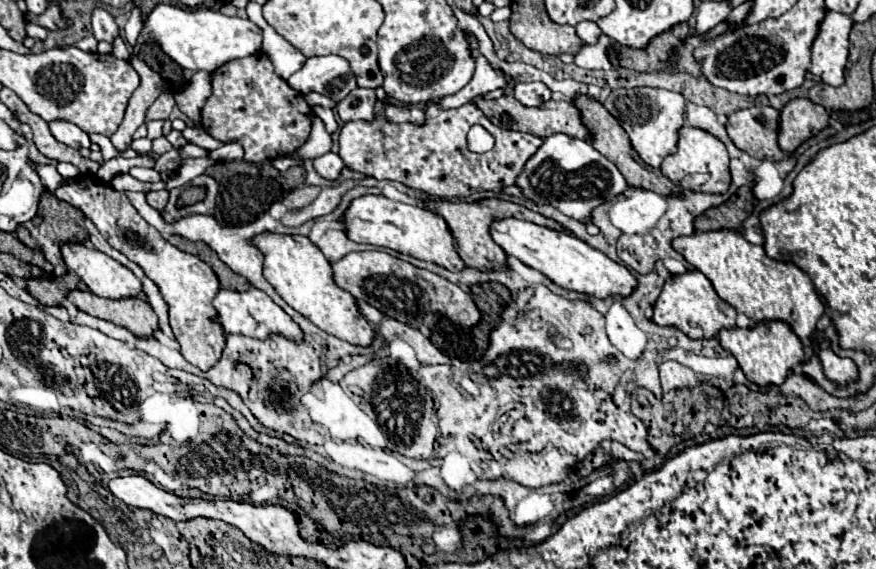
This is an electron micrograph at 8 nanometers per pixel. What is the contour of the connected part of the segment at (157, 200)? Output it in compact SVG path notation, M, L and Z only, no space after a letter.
M157 190L157 192L147 192L147 204L157 208L157 210L163 210L165 204L167 204L167 198L169 198L169 192L167 190Z

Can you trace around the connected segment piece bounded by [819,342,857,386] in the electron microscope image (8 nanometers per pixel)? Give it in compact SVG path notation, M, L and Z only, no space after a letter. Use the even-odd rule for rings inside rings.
M827 342L821 344L819 358L821 358L821 364L823 364L825 376L829 380L835 380L839 386L857 378L857 366L849 358L839 358L837 354L833 354L833 350L829 348Z

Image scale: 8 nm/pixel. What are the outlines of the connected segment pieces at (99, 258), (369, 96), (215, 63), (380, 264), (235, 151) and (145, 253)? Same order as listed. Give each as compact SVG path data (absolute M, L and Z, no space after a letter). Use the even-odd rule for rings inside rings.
M63 244L61 256L63 256L67 268L73 270L89 286L89 290L97 296L125 298L125 296L139 296L139 292L141 292L141 282L135 278L135 274L129 268L119 264L111 256L99 252L91 244Z
M357 86L355 90L349 92L349 96L345 96L339 104L337 104L337 112L341 116L341 120L373 120L373 104L375 104L377 96L371 88L361 88Z
M157 4L143 22L135 50L145 44L159 46L171 60L187 70L213 72L221 64L245 58L261 50L261 30L249 20L239 16L225 16L209 8L181 8L171 4Z
M373 250L373 252L349 252L341 260L331 262L333 280L339 288L353 294L357 300L365 300L379 308L383 314L405 322L413 328L419 328L423 334L429 336L429 328L435 324L435 314L443 314L451 318L453 324L459 326L475 326L479 322L479 310L473 304L473 298L469 292L461 290L457 284L451 284L443 280L441 276L431 274L429 270L415 268L409 262L403 262L399 258L393 258L385 252ZM415 274L421 274L421 284L415 286ZM415 288L421 292L421 298L417 294L415 302Z
M223 144L221 148L211 150L209 158L213 158L213 160L241 160L243 148L239 144Z
M81 174L75 178L65 178L63 186L55 190L55 196L79 208L113 248L117 248L129 260L143 268L147 278L157 284L163 300L169 306L169 324L181 346L183 358L199 366L201 370L211 368L219 360L221 350L225 346L223 328L211 320L211 316L215 316L211 300L219 290L219 280L211 266L205 264L201 258L181 252L179 248L169 244L151 224L147 224L139 216L125 192L117 192L107 182L95 176Z

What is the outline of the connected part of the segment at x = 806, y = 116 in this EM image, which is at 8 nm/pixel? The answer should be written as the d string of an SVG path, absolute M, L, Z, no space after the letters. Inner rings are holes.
M793 98L781 108L779 116L779 146L793 152L813 132L827 126L829 114L823 106L813 104L809 98Z

